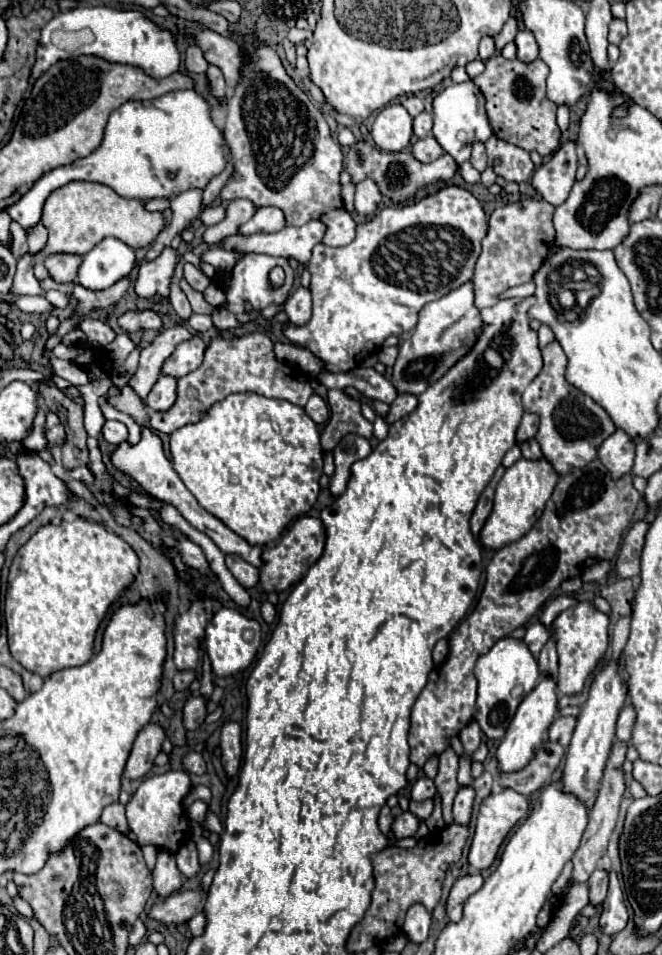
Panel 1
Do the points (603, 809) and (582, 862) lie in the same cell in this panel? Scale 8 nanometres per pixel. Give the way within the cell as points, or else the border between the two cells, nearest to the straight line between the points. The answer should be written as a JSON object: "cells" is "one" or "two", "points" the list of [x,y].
{"cells":"one","points":[[606,822],[595,839]]}

